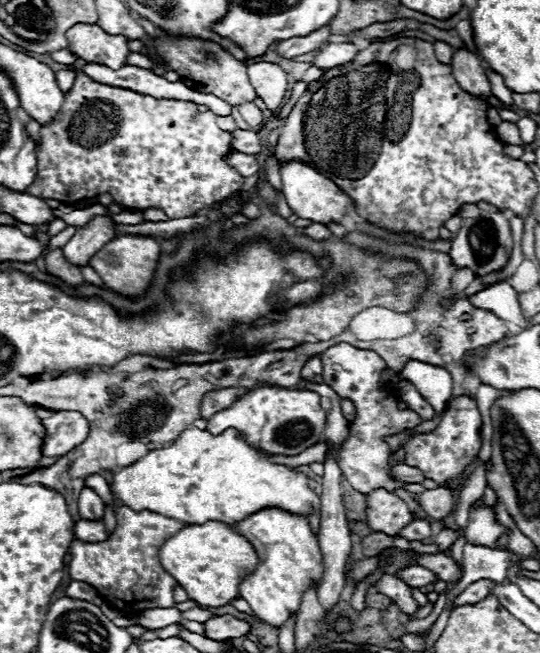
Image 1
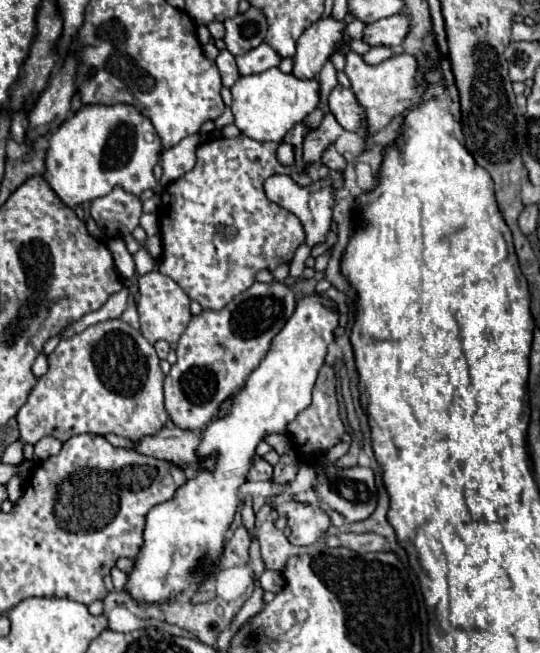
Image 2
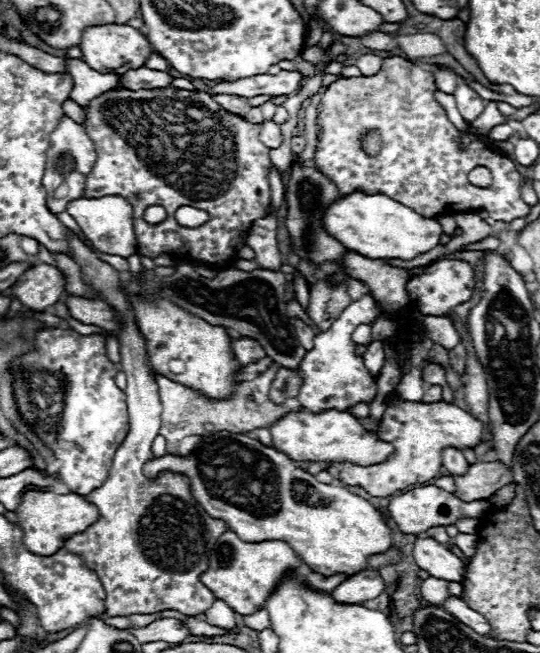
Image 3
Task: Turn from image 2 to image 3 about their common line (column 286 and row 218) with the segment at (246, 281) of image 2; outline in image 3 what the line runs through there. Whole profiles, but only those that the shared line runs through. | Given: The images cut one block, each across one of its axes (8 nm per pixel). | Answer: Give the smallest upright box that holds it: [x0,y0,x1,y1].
[82,88,270,268]

